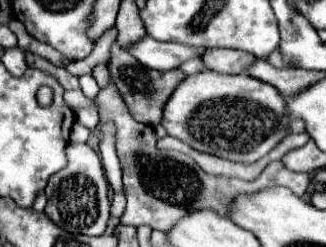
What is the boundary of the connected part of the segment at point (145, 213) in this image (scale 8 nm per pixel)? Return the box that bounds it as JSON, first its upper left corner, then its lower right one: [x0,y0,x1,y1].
[97,85,309,231]

